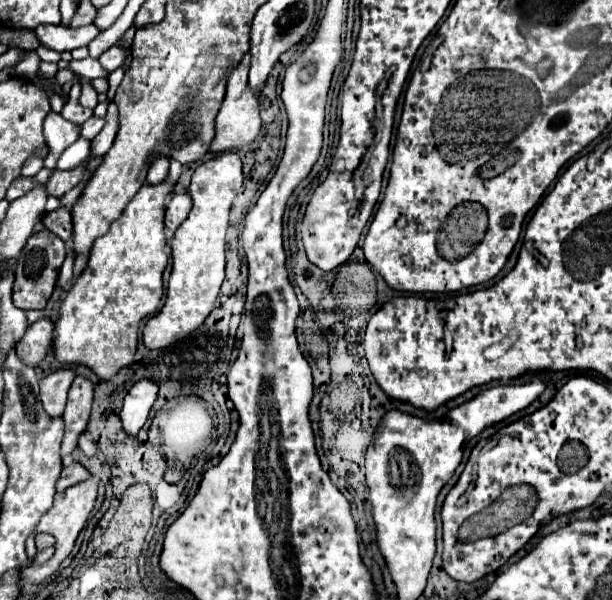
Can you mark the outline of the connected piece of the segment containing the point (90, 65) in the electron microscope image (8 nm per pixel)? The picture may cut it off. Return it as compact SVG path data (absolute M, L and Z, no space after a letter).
M86 57L82 61L70 61L70 69L74 73L80 73L84 79L96 79L96 77L108 77L110 71L106 71L98 59Z

